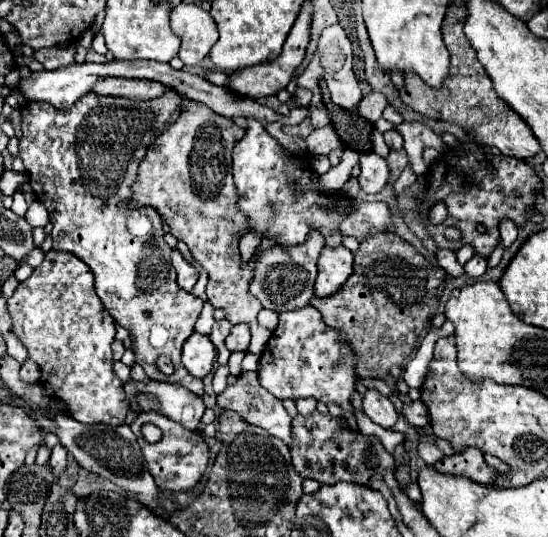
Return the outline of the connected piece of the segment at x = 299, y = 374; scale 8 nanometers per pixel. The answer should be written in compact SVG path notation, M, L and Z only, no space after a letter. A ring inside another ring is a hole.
M310 305L298 311L280 313L280 323L272 333L260 357L258 381L278 399L306 399L314 397L318 403L334 403L344 413L354 415L352 395L356 393L356 363L358 355L338 329L330 329L322 321L322 313Z

